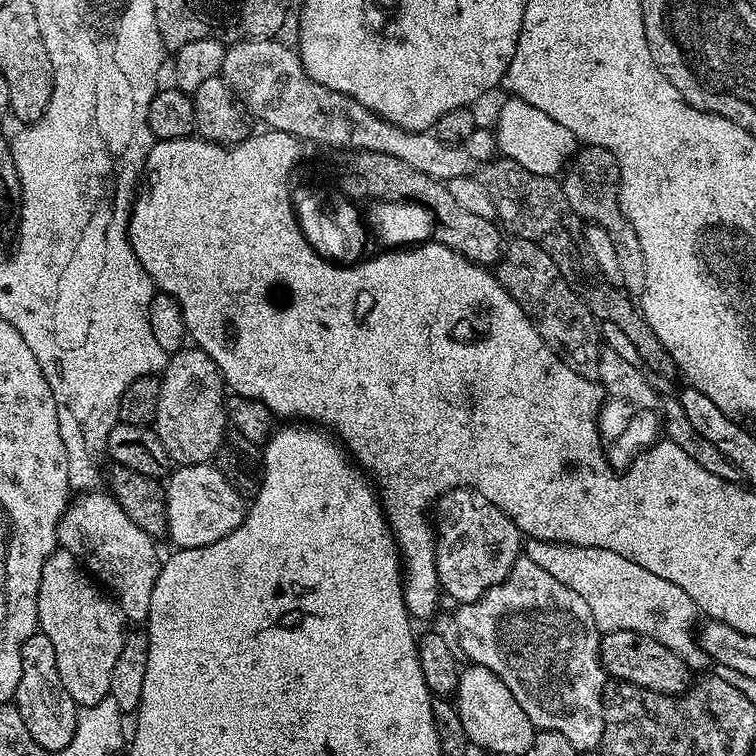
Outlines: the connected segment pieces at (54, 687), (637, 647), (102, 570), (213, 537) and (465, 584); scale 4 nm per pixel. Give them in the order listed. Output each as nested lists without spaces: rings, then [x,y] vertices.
[[[37,630],[22,642],[22,678],[16,687],[14,703],[18,714],[22,714],[22,722],[26,722],[26,730],[30,730],[30,738],[38,742],[50,754],[55,754],[66,746],[70,746],[70,738],[74,738],[78,706],[74,698],[70,698],[66,686],[62,686],[62,678],[58,678],[58,662],[54,658],[54,645],[46,634]]]
[[[614,630],[603,633],[600,641],[600,661],[605,672],[613,681],[633,684],[651,692],[661,692],[667,696],[679,696],[688,691],[694,683],[693,669],[674,650],[662,646],[652,636],[634,630]]]
[[[85,491],[69,503],[56,527],[56,538],[59,547],[74,554],[74,558],[111,593],[125,621],[132,623],[133,620],[136,623],[133,625],[140,626],[150,614],[150,594],[154,594],[162,556],[156,553],[157,541],[132,521],[115,496],[100,491]]]
[[[211,463],[185,464],[167,477],[164,513],[168,519],[167,539],[172,539],[177,549],[197,548],[226,538],[238,527],[246,515],[246,500]]]
[[[453,491],[443,497],[443,504],[448,517],[440,524],[440,541],[434,544],[440,587],[445,597],[453,596],[456,599],[457,605],[469,604],[482,598],[486,590],[498,586],[512,573],[514,562],[522,555],[522,533],[512,518],[503,512],[499,503],[488,500],[474,491]]]

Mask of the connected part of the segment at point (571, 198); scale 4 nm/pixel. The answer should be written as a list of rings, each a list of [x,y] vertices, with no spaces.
[[[593,144],[583,145],[577,151],[562,176],[566,202],[570,202],[570,206],[578,213],[581,221],[591,222],[610,234],[610,238],[622,250],[623,287],[629,293],[639,294],[644,291],[644,283],[646,282],[646,258],[642,258],[642,246],[638,246],[638,234],[634,234],[634,226],[626,219],[620,209],[620,197],[617,192],[619,183],[620,167],[614,154],[610,154],[610,150],[606,150],[602,146],[594,146]]]

